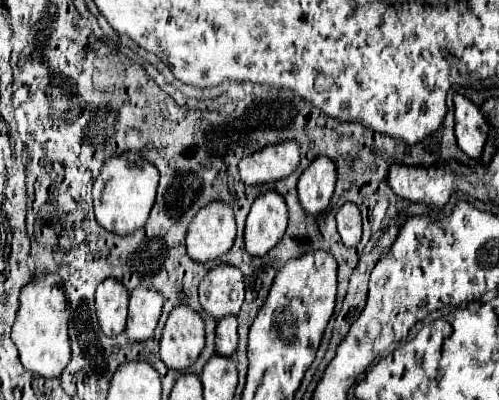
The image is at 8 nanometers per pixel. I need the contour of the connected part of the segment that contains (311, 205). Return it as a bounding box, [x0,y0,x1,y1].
[297,156,335,216]

